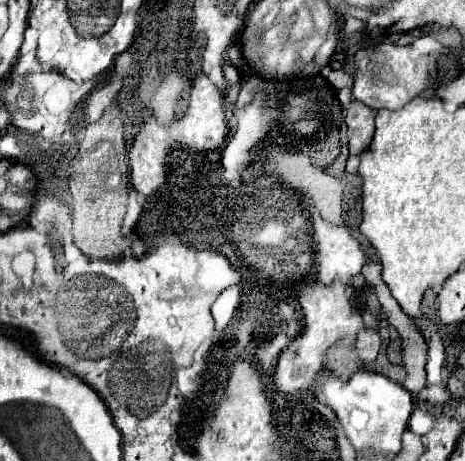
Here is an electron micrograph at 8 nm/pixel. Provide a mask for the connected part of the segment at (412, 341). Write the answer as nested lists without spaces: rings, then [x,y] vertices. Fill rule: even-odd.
[[[369,262],[367,268],[363,268],[365,280],[375,288],[377,298],[383,306],[383,310],[389,314],[389,326],[393,326],[401,336],[401,352],[403,352],[403,368],[407,372],[407,378],[403,386],[409,392],[419,392],[425,386],[425,364],[427,364],[427,342],[423,336],[419,336],[419,330],[413,326],[413,320],[401,310],[399,302],[391,298],[391,292],[387,290],[387,284],[381,278],[381,264]]]

